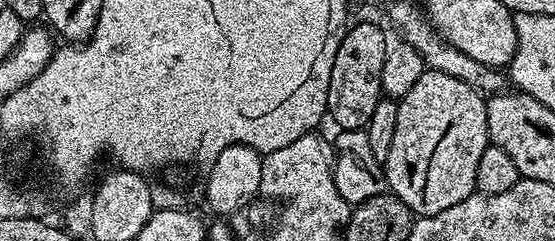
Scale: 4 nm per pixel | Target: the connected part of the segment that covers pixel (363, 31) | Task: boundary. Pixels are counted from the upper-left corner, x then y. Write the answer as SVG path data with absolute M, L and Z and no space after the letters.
M356 23L347 28L340 37L338 53L334 53L334 69L330 69L330 89L328 90L328 115L337 123L337 128L346 131L358 131L367 127L374 114L376 104L382 98L380 85L382 81L382 65L390 46L390 39L376 23Z

